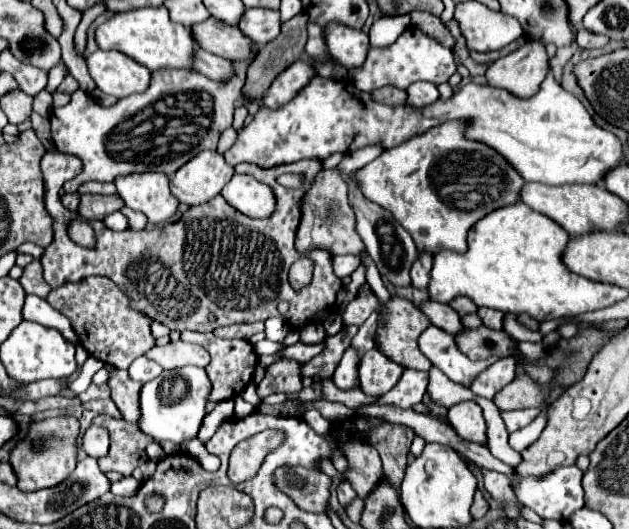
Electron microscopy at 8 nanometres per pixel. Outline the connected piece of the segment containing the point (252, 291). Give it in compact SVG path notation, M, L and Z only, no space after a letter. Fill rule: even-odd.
M51 149L41 159L41 171L43 171L43 179L45 179L45 209L53 219L55 239L45 249L45 253L41 257L43 279L47 281L47 285L51 289L57 289L57 287L71 283L71 281L77 283L89 275L105 275L105 277L113 279L119 289L125 291L125 295L129 297L131 309L147 315L151 321L159 321L161 325L169 327L171 331L205 333L205 331L213 331L217 327L235 325L235 323L267 321L269 317L279 315L279 311L277 311L279 301L289 303L287 323L293 329L303 329L305 325L313 323L321 313L327 313L329 307L335 309L337 293L343 289L343 281L333 273L333 255L329 255L329 251L321 251L321 249L309 251L309 257L315 261L315 271L313 271L313 281L307 287L295 291L287 281L287 273L289 273L293 261L299 257L299 251L295 251L295 233L297 233L299 219L301 219L301 195L305 195L305 191L311 187L313 179L317 177L317 173L321 169L323 167L321 167L319 159L297 161L297 163L277 165L277 167L269 167L269 169L261 169L259 165L251 165L251 163L237 165L235 167L237 173L249 173L255 179L267 183L275 191L277 209L267 219L251 219L251 217L239 213L237 209L233 209L223 197L213 197L211 201L207 201L203 205L189 207L189 211L183 213L183 217L179 221L169 223L161 229L155 227L155 229L143 229L143 231L131 231L131 229L111 231L101 221L89 221L89 225L95 231L95 247L83 247L83 245L77 245L69 237L69 223L73 219L79 219L79 217L75 213L67 211L59 201L61 187L69 179L73 179L81 173L81 159L77 159L69 153L61 153L57 149ZM283 173L305 173L303 187L291 191L291 189L285 189L283 185L279 185L277 177ZM209 313L217 315L215 323L209 321Z

